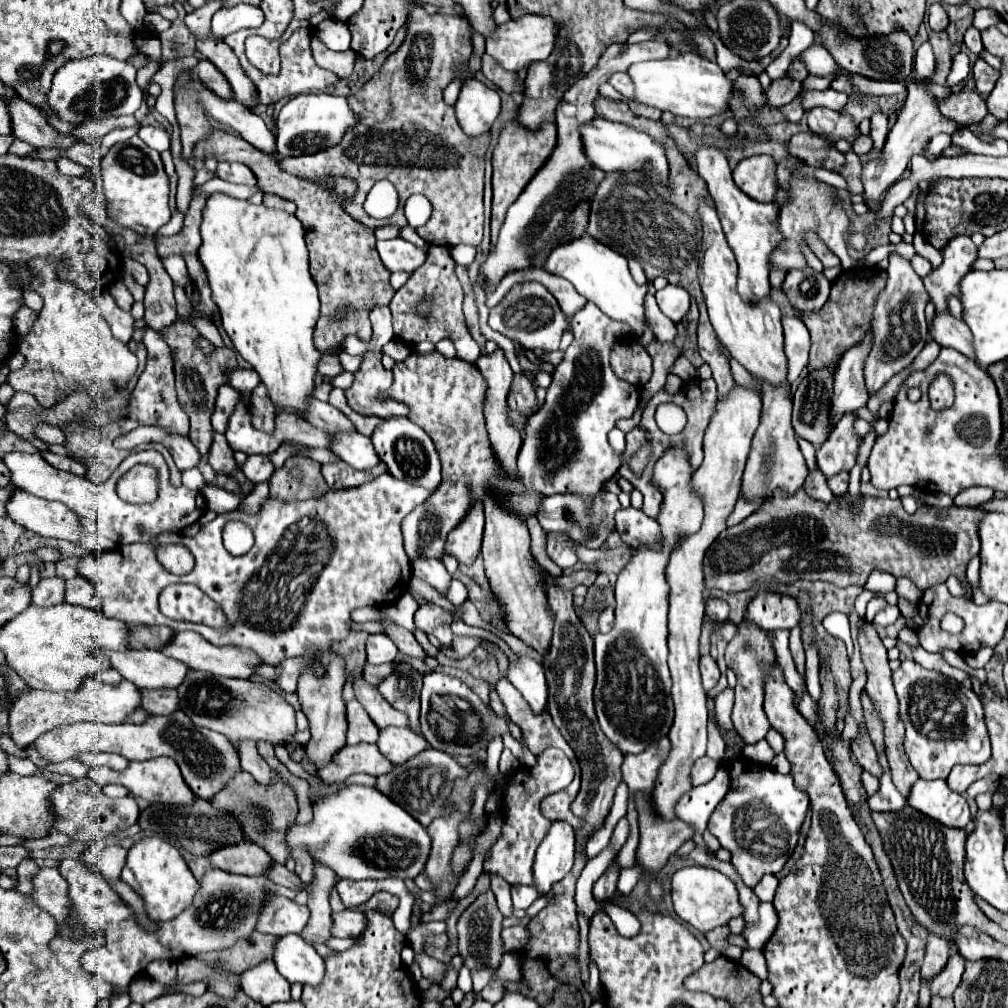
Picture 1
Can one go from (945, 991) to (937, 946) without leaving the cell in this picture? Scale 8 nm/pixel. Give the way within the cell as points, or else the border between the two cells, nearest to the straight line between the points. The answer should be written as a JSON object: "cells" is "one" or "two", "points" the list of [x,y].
{"cells":"two","points":[[929,984],[934,977],[938,976],[938,973],[944,970],[953,950]]}

